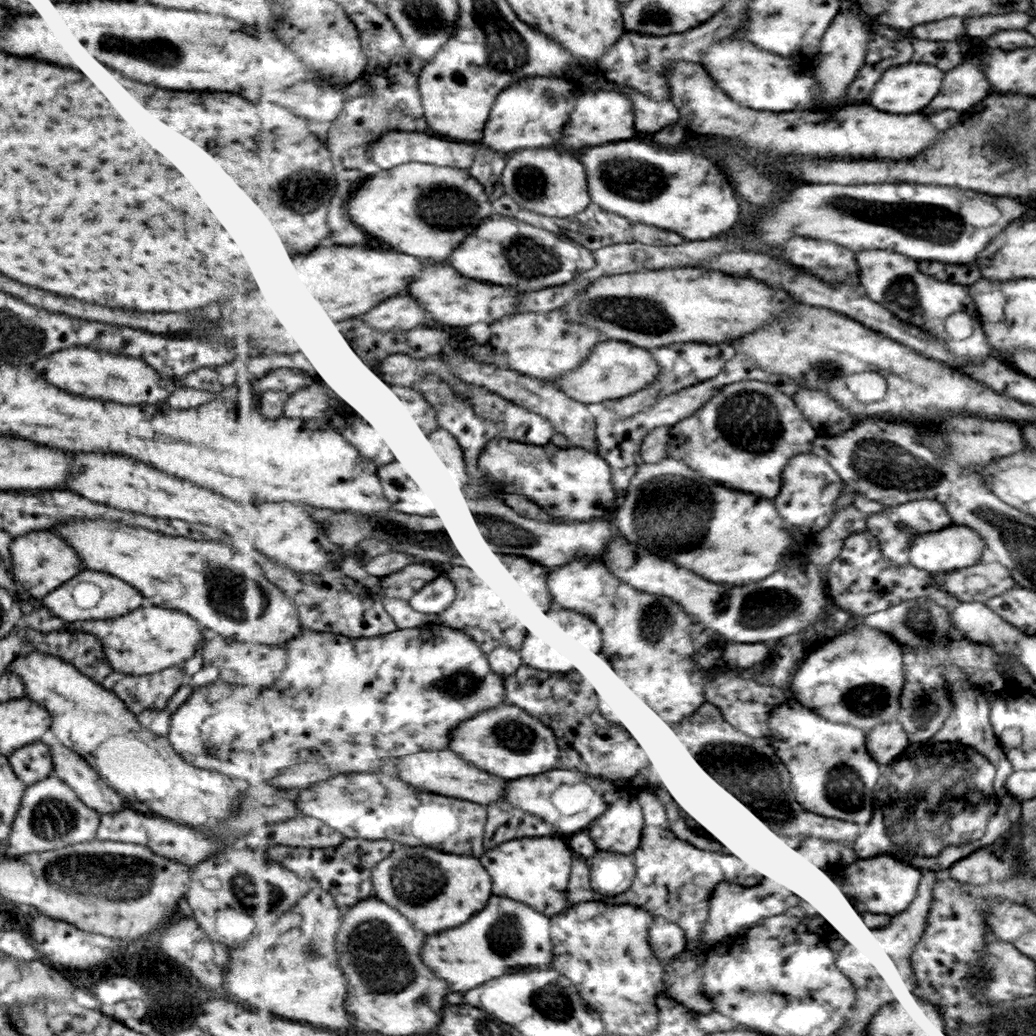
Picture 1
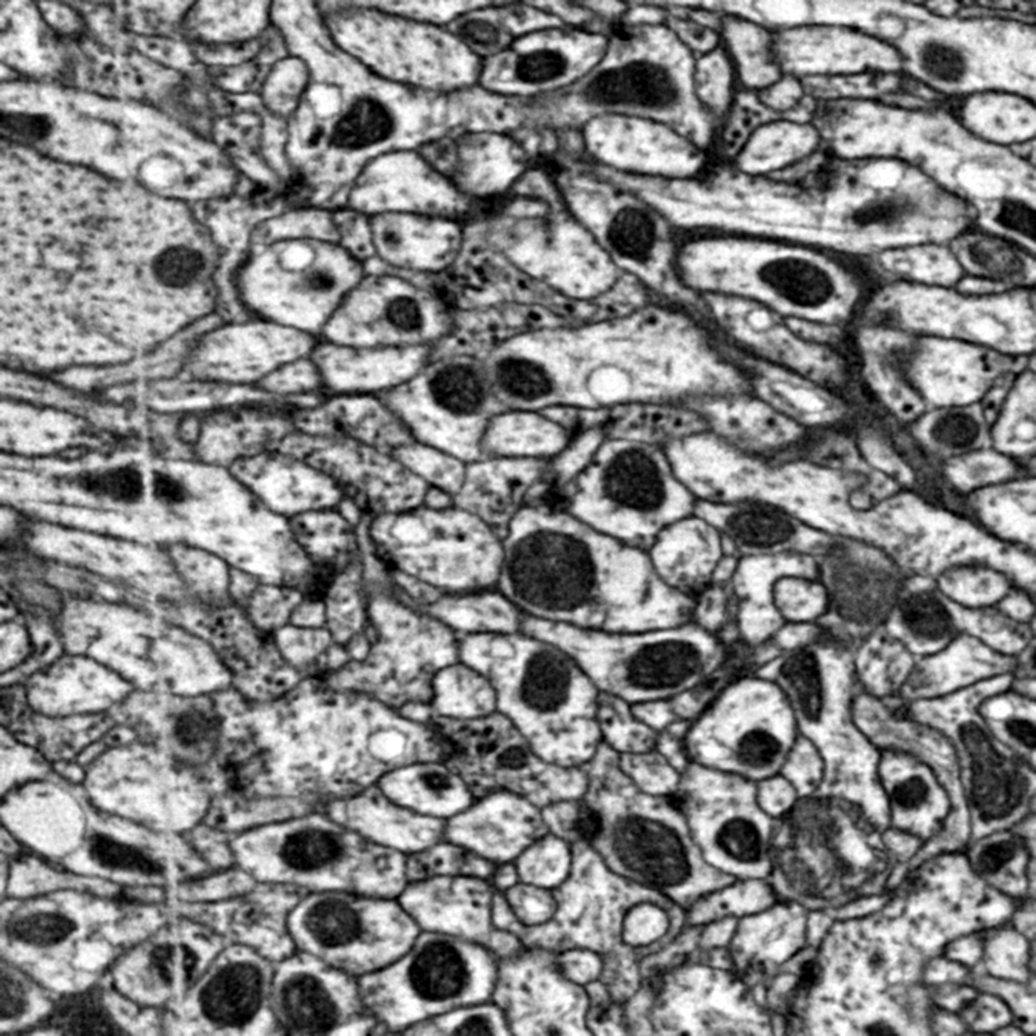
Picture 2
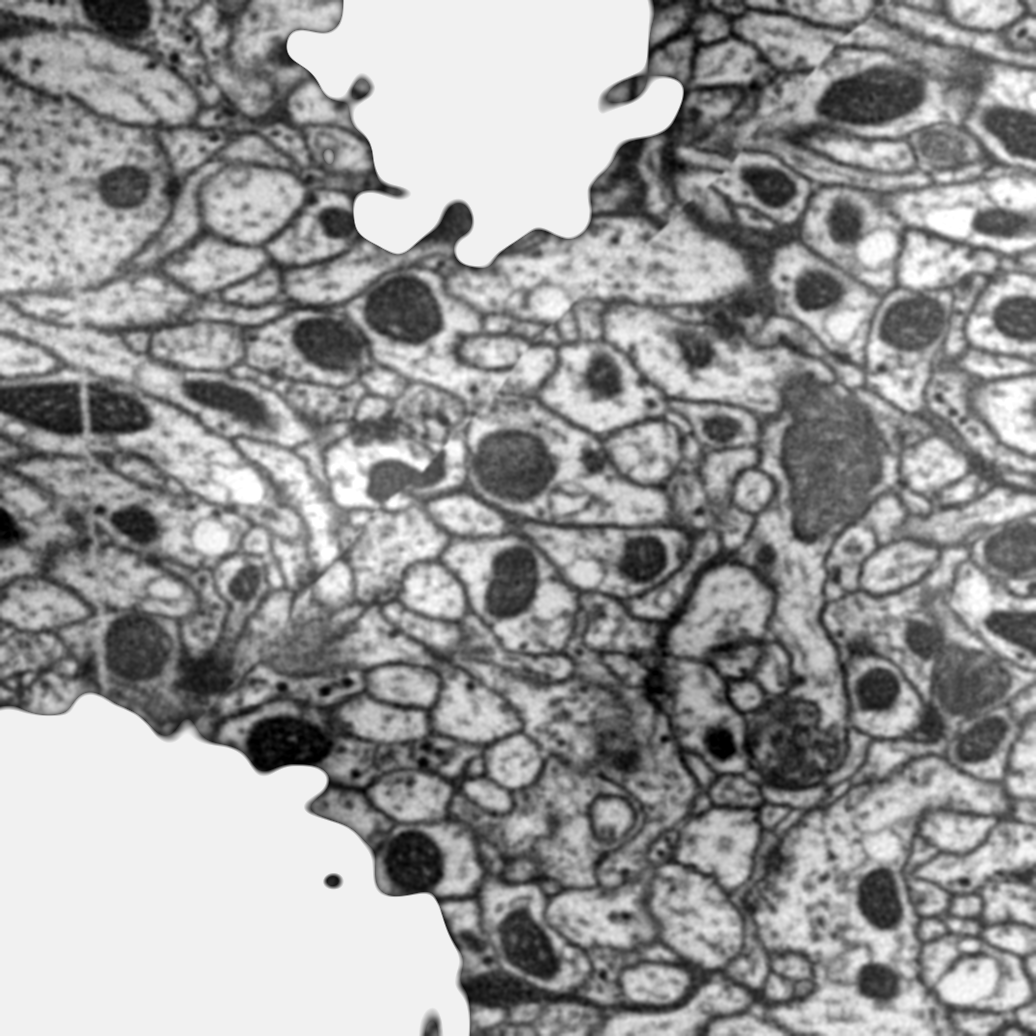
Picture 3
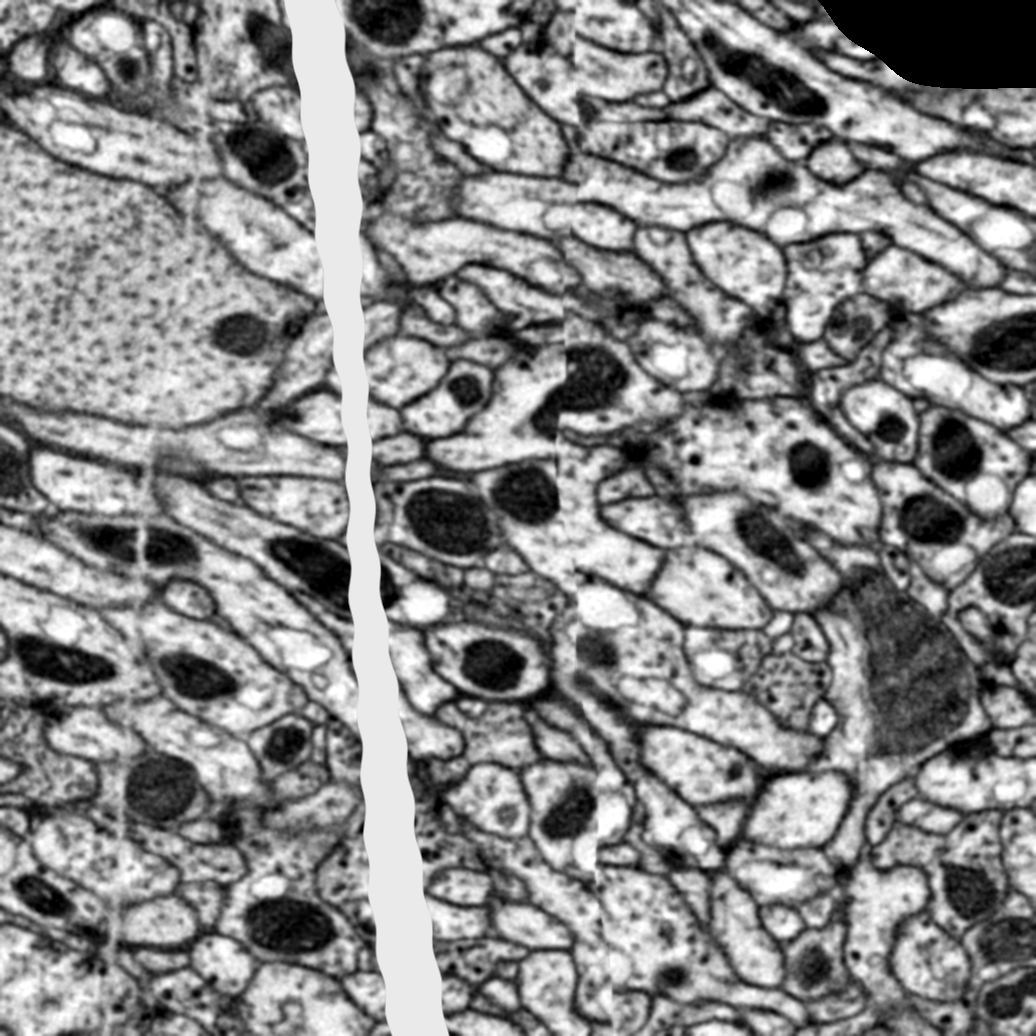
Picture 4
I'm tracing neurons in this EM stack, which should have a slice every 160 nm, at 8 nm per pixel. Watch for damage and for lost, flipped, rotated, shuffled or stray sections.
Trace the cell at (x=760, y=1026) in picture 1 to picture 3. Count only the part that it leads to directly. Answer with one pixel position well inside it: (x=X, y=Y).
(x=697, y=917)

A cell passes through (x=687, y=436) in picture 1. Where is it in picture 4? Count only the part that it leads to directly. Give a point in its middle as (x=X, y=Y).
(x=699, y=588)

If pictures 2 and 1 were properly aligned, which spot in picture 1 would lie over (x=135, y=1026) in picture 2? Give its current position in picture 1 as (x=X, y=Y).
(x=216, y=975)

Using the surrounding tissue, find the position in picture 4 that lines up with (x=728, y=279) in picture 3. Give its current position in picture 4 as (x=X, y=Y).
(x=831, y=502)

